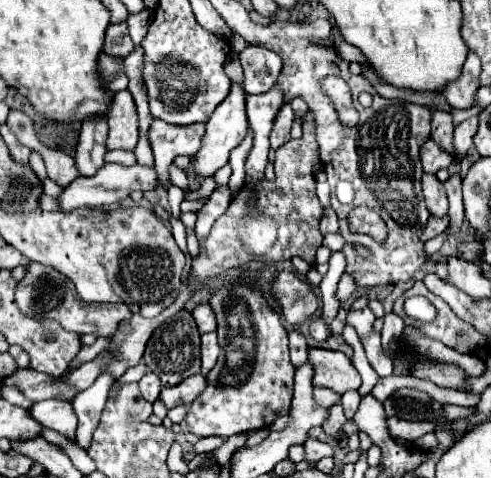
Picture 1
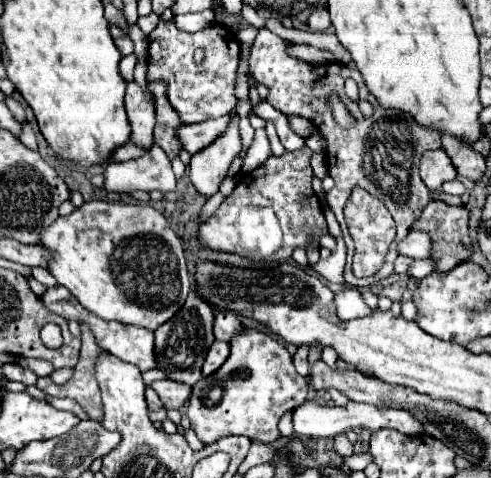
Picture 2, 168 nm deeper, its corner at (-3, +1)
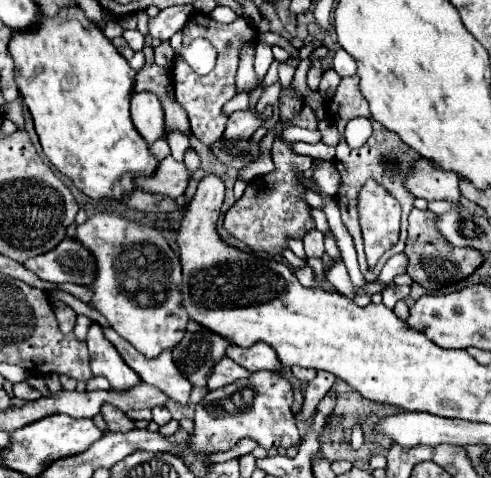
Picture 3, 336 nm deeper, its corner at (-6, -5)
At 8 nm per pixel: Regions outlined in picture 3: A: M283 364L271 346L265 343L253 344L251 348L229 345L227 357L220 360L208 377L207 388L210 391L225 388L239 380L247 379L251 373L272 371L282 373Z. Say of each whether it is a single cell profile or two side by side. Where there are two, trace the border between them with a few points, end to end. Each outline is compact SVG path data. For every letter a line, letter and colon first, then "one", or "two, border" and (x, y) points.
A: two, border (226, 357), (231, 358), (250, 373)

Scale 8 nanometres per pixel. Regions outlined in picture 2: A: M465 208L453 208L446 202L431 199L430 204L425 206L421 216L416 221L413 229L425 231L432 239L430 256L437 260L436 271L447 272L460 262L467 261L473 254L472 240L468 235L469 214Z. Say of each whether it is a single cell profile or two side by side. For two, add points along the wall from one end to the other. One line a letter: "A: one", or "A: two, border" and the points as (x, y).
A: one

